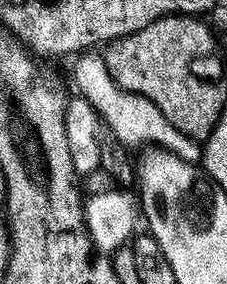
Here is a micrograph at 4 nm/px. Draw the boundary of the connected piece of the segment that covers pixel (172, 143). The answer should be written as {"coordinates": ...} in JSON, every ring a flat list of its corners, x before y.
{"coordinates":[[87,52,80,55,74,62,76,62,73,68,73,78,78,86,78,91,81,91,82,97,87,99,87,102,95,108,100,114,102,123,112,132,119,140,126,146,133,146,137,142,147,142,143,144,152,144,162,147,164,150,173,152,179,159,183,159,186,162,198,163,202,159,202,147,200,143,193,141,191,138,185,136,179,129,176,129,173,125,165,119,165,116,161,115,161,110,157,108,152,101,146,100,146,98,131,94,127,90,123,90,116,84,111,76,109,76,107,65,105,64,102,55,97,52]]}

